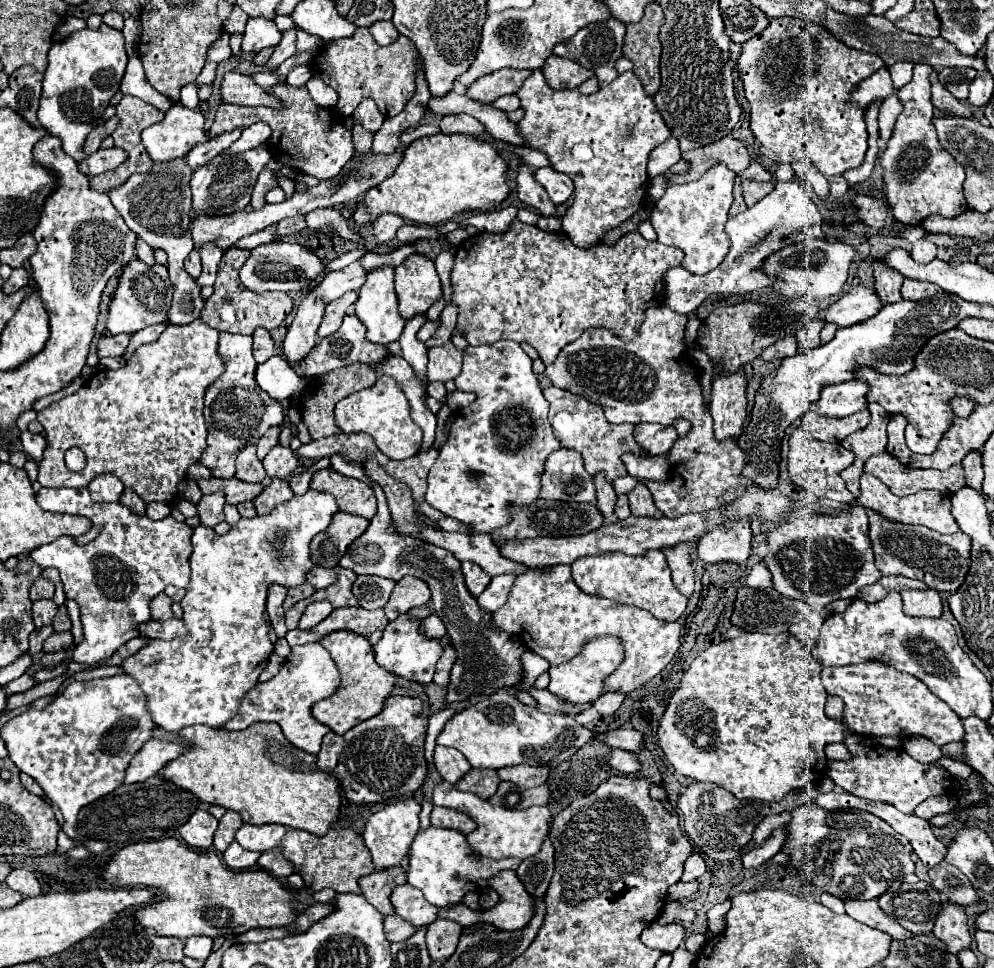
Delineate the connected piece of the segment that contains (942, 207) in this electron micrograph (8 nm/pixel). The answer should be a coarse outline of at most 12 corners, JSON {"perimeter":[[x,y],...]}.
{"perimeter":[[914,65],[880,158],[892,216],[916,226],[968,204],[934,130],[930,66]]}

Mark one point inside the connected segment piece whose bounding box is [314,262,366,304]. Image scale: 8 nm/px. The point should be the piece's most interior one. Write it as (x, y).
(335, 284)

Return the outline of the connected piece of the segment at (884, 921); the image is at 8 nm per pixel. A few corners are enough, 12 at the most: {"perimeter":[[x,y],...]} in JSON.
{"perimeter":[[876,900],[844,902],[846,914],[896,940],[912,936]]}

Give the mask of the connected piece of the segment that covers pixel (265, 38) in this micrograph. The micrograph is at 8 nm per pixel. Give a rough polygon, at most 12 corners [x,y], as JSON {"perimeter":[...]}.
{"perimeter":[[250,18],[242,50],[276,46],[282,34],[266,18]]}

